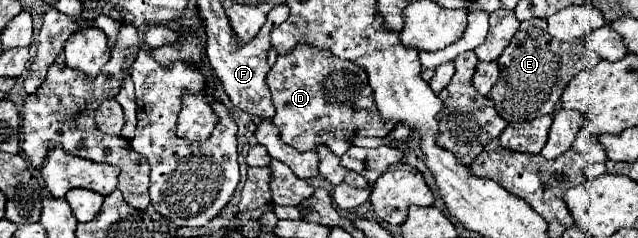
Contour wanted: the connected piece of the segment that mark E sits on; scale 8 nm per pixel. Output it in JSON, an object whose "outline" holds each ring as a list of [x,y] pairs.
{"outline":[[[526,20],[520,24],[520,30],[514,34],[510,46],[498,58],[500,78],[490,90],[488,100],[492,100],[498,114],[502,114],[502,118],[510,124],[552,114],[574,74],[578,74],[584,66],[594,66],[598,60],[600,58],[584,46],[574,50],[574,42],[558,42],[552,38],[546,32],[546,20]]]}

